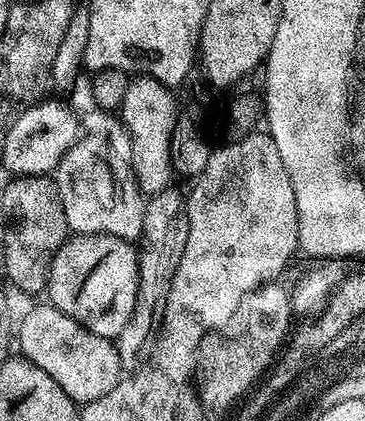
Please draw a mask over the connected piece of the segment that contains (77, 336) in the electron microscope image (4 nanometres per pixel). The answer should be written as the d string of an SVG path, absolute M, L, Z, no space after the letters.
M41 303L34 306L21 323L19 320L16 337L20 341L21 356L50 374L78 405L103 399L116 388L124 373L115 342L90 333L52 304Z

